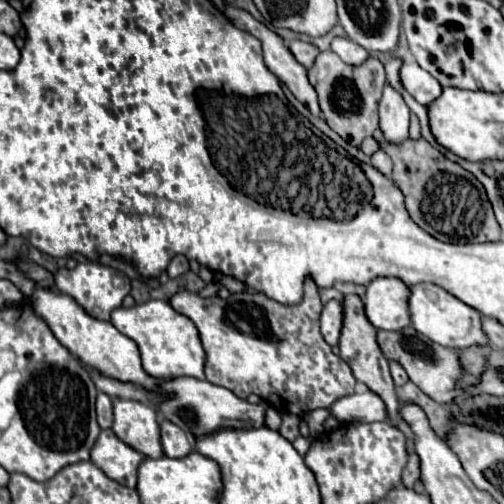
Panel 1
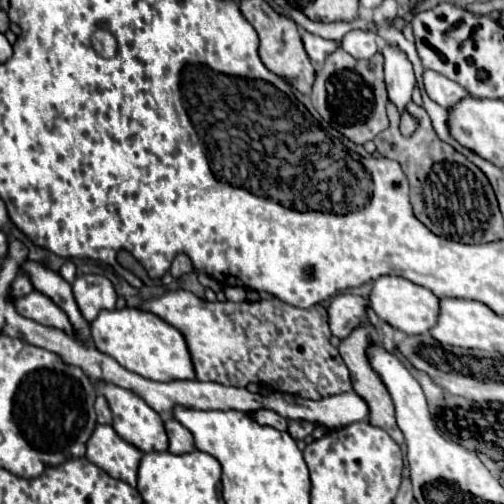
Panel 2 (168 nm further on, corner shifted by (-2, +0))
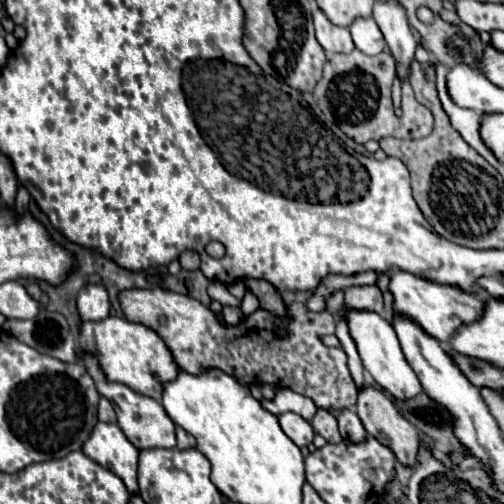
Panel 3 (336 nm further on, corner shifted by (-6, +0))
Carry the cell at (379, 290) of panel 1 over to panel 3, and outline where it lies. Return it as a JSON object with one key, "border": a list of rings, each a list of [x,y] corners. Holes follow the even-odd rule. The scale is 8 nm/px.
{"border":[[[394,272],[390,276],[390,292],[394,296],[394,312],[402,318],[408,318],[410,322],[418,324],[428,336],[440,340],[446,344],[454,330],[462,324],[474,322],[482,316],[482,298],[484,290],[476,290],[472,296],[460,292],[458,288],[448,288],[442,284],[432,284],[424,278],[412,276],[410,272]]]}

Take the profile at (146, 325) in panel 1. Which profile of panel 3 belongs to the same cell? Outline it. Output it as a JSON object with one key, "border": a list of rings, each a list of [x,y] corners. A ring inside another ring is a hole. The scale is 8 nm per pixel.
{"border":[[[110,316],[100,322],[82,322],[78,334],[78,352],[82,352],[82,348],[98,356],[108,380],[126,384],[132,390],[154,400],[162,398],[164,384],[176,380],[180,372],[180,366],[176,364],[170,348],[158,332],[144,324],[136,324],[118,316]]]}

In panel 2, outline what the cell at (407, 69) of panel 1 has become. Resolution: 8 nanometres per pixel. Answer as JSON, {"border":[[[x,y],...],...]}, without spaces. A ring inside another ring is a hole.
{"border":[[[432,70],[424,72],[424,86],[428,96],[444,108],[454,108],[460,100],[470,96],[466,88],[462,88],[454,80],[448,80],[446,76],[440,76],[438,72],[432,72]]]}

